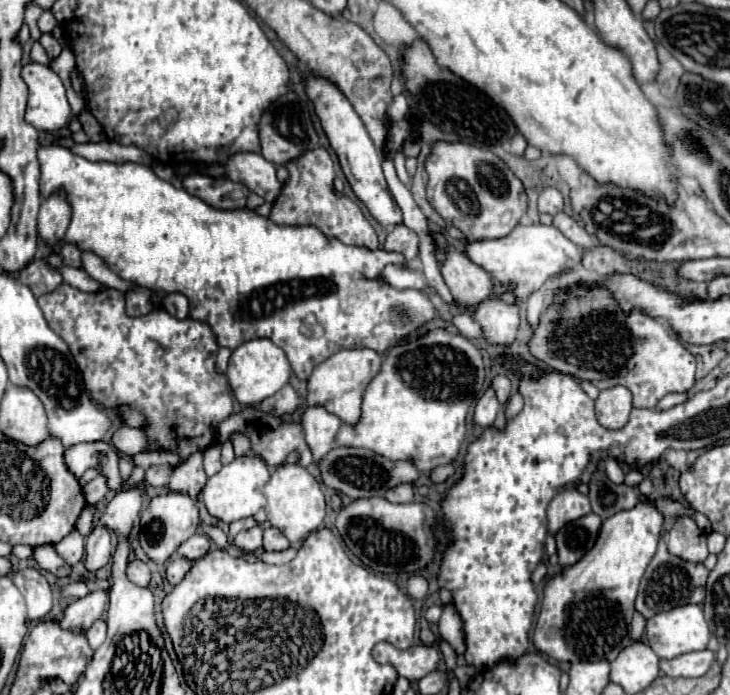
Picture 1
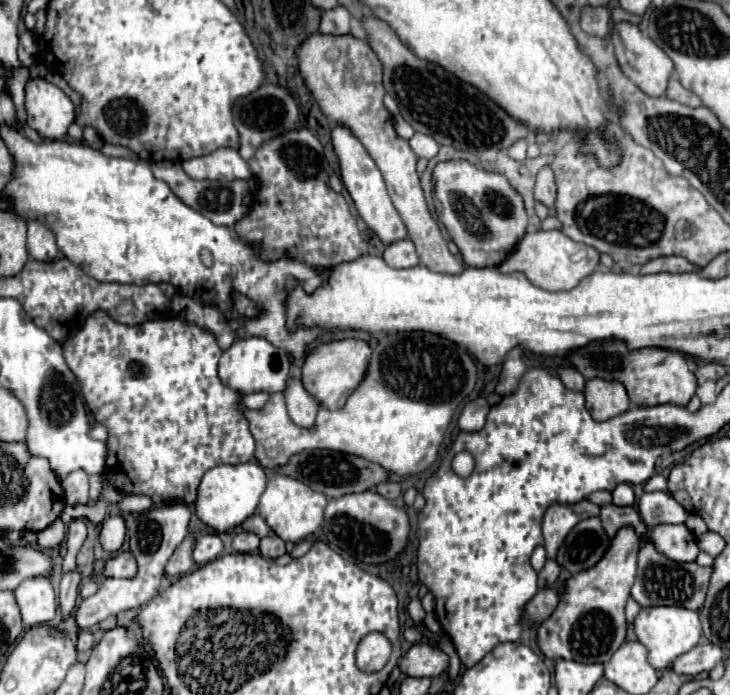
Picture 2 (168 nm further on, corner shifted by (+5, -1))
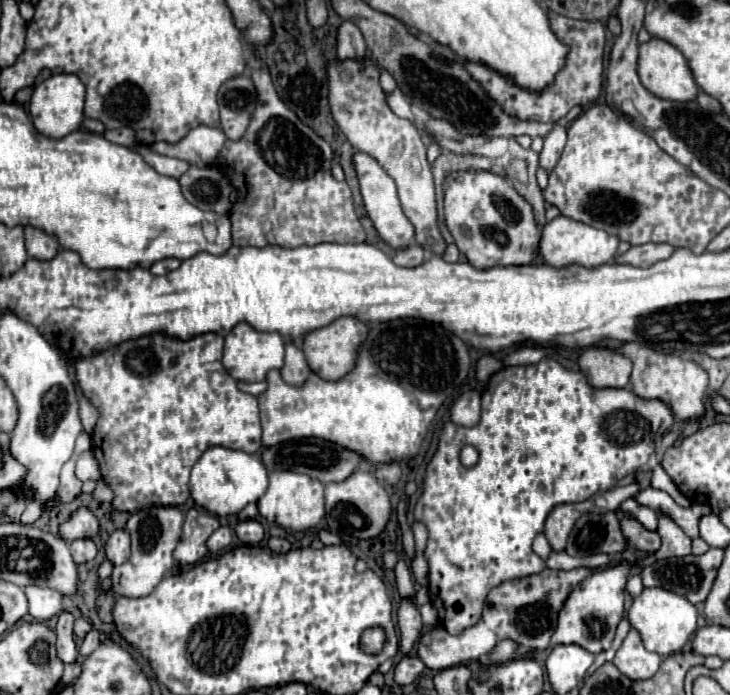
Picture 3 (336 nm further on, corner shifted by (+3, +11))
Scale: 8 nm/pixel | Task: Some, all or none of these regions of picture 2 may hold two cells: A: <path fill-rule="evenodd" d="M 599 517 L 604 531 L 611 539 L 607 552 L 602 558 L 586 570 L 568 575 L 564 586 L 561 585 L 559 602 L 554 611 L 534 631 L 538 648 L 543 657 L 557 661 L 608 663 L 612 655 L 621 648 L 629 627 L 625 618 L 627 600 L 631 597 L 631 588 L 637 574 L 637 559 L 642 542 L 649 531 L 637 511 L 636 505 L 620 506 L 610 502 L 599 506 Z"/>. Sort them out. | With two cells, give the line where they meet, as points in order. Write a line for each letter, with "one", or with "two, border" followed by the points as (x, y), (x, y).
A: two, border (610, 538), (621, 527), (628, 525), (643, 540)

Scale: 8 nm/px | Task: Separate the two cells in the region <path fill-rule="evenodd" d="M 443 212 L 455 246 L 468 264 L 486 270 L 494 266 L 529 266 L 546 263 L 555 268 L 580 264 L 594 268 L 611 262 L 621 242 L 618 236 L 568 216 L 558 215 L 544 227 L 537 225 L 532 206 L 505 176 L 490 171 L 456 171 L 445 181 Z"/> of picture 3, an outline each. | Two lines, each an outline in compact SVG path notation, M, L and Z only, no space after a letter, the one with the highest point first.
M456 171L447 176L445 181L443 212L445 223L455 246L468 264L486 270L494 266L529 266L543 263L539 254L541 227L537 225L532 206L516 192L505 176L490 171Z
M558 215L554 220L541 227L541 240L539 242L539 254L543 263L555 268L580 264L585 268L594 268L606 262L611 262L617 256L618 246L621 240L614 234L594 228L579 220L573 220L568 216Z

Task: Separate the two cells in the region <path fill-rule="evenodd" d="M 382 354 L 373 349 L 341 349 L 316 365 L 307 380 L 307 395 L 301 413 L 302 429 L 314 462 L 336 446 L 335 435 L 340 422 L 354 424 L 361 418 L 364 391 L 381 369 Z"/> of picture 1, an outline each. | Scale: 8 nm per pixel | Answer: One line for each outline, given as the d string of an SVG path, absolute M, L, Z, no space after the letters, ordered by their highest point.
M341 349L316 365L307 380L307 395L304 405L320 405L339 417L340 422L354 424L361 418L364 391L381 369L382 354L373 349Z
M303 405L301 409L300 425L316 463L336 446L335 435L340 427L340 420L320 405Z

